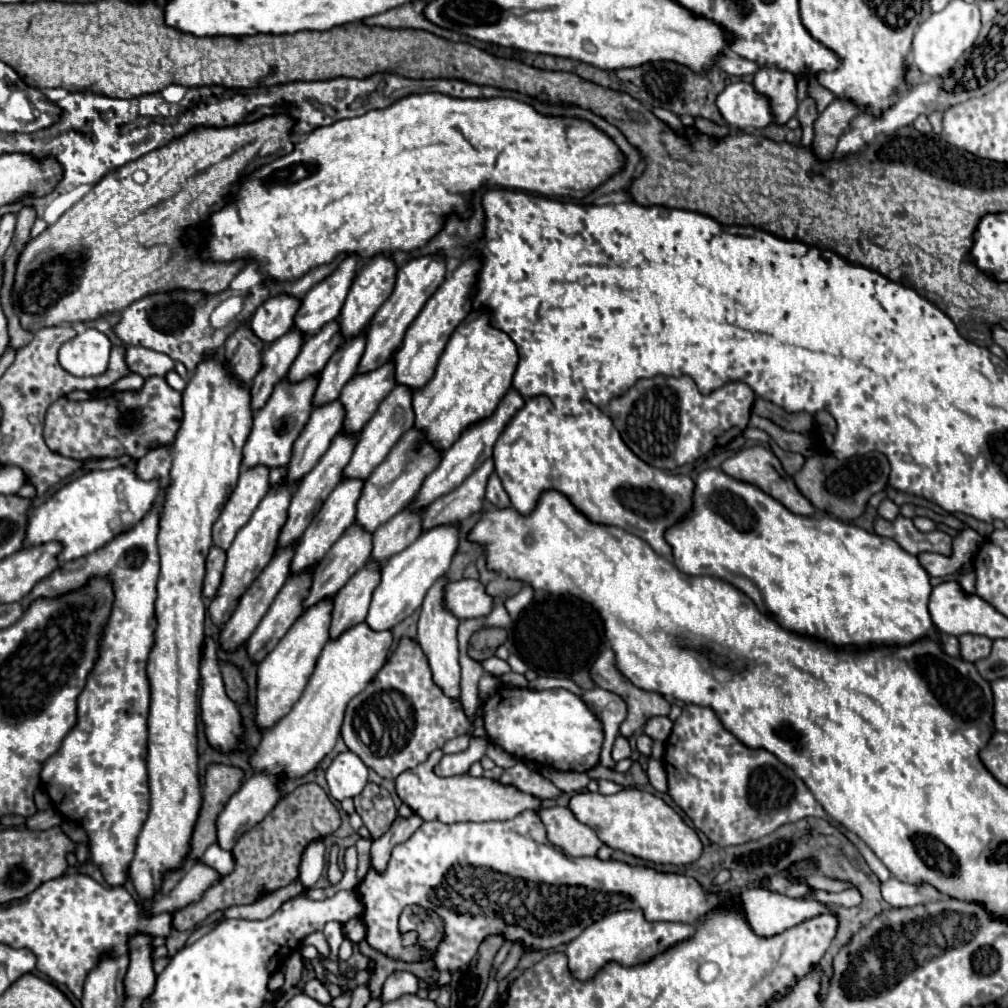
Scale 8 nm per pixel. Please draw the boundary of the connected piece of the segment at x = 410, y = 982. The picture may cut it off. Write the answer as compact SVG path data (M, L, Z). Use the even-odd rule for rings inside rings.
M394 972L386 978L382 986L382 1002L392 1002L398 1000L404 994L416 994L418 990L418 978L410 972Z

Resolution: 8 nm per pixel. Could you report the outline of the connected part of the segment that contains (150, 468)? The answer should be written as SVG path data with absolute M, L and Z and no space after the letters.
M156 448L154 452L148 452L142 460L136 464L136 478L140 480L168 480L172 468L172 460L168 454L168 448Z

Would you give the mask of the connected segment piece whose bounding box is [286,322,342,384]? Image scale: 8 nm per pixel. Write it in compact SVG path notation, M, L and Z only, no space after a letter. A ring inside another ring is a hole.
M328 322L318 334L304 340L302 350L292 362L286 378L292 384L296 384L310 376L316 376L318 372L322 372L326 360L330 360L330 356L336 352L340 344L342 344L342 336L338 332L338 322Z

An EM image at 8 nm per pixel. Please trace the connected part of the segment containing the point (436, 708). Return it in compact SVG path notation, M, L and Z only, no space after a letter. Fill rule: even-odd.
M404 636L366 690L350 700L344 714L342 738L368 768L382 778L394 780L402 772L422 764L446 740L466 734L468 728L470 720L462 712L462 704L450 704L442 696L442 690L432 682L420 644Z

